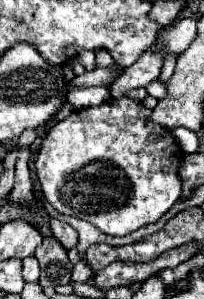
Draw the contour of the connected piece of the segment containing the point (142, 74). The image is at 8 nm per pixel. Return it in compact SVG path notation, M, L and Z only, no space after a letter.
M152 50L142 52L140 58L132 66L124 68L118 80L110 86L110 96L116 100L116 98L122 98L128 90L146 88L150 82L158 80L160 66L162 66L162 58L158 52L152 52Z

